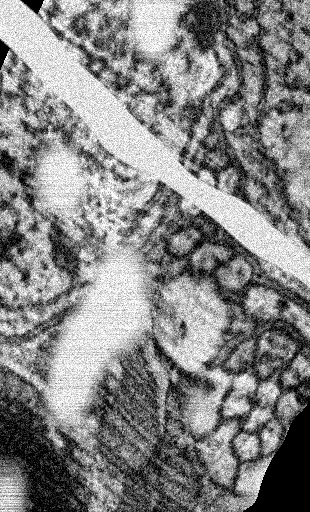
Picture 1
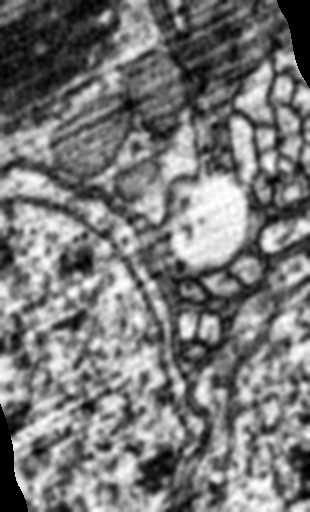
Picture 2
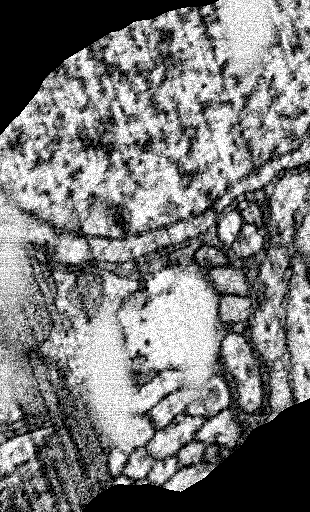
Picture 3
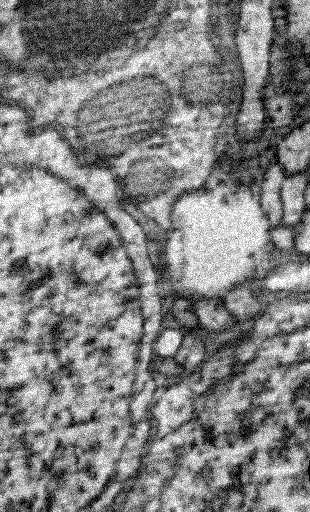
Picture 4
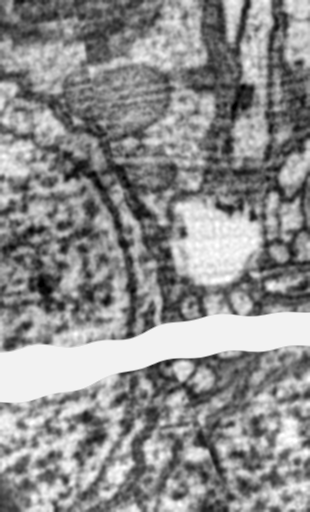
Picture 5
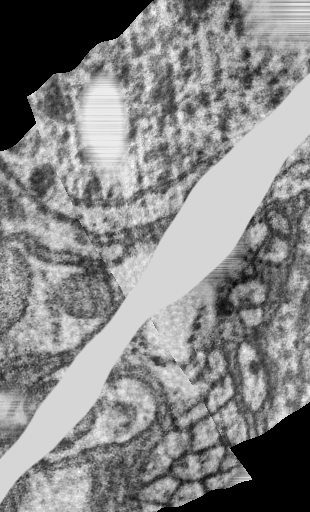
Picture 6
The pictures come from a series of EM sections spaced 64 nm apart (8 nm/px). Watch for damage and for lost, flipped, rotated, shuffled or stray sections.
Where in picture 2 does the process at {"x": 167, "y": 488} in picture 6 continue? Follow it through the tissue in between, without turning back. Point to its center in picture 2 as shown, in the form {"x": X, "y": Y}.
{"x": 281, "y": 94}

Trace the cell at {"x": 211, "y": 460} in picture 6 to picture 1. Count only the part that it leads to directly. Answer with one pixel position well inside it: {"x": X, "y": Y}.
{"x": 266, "y": 399}

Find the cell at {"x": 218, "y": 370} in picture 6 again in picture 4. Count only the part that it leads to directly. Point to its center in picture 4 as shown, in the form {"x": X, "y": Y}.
{"x": 283, "y": 239}

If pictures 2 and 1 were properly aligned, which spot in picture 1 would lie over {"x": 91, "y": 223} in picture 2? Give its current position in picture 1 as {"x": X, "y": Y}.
{"x": 79, "y": 289}

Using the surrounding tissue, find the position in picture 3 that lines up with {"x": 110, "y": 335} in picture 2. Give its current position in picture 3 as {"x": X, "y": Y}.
{"x": 176, "y": 168}

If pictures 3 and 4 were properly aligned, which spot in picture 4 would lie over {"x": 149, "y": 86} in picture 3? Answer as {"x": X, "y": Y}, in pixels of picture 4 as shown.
{"x": 1, "y": 344}

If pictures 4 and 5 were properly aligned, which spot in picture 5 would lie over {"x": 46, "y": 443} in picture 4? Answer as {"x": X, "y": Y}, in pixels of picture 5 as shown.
{"x": 40, "y": 439}

